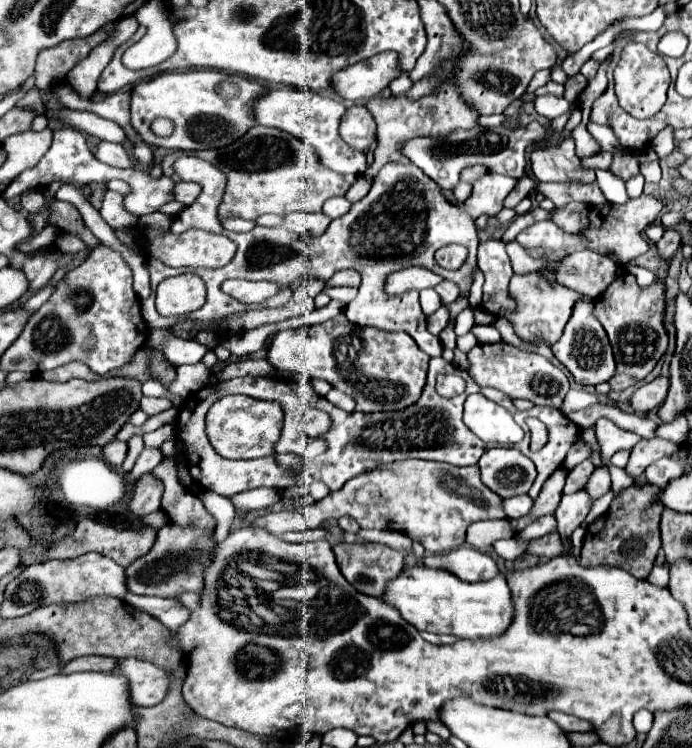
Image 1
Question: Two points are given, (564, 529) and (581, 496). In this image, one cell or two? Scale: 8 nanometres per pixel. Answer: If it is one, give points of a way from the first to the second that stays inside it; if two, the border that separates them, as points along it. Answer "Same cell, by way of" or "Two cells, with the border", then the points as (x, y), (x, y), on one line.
Same cell, by way of (572, 513)

